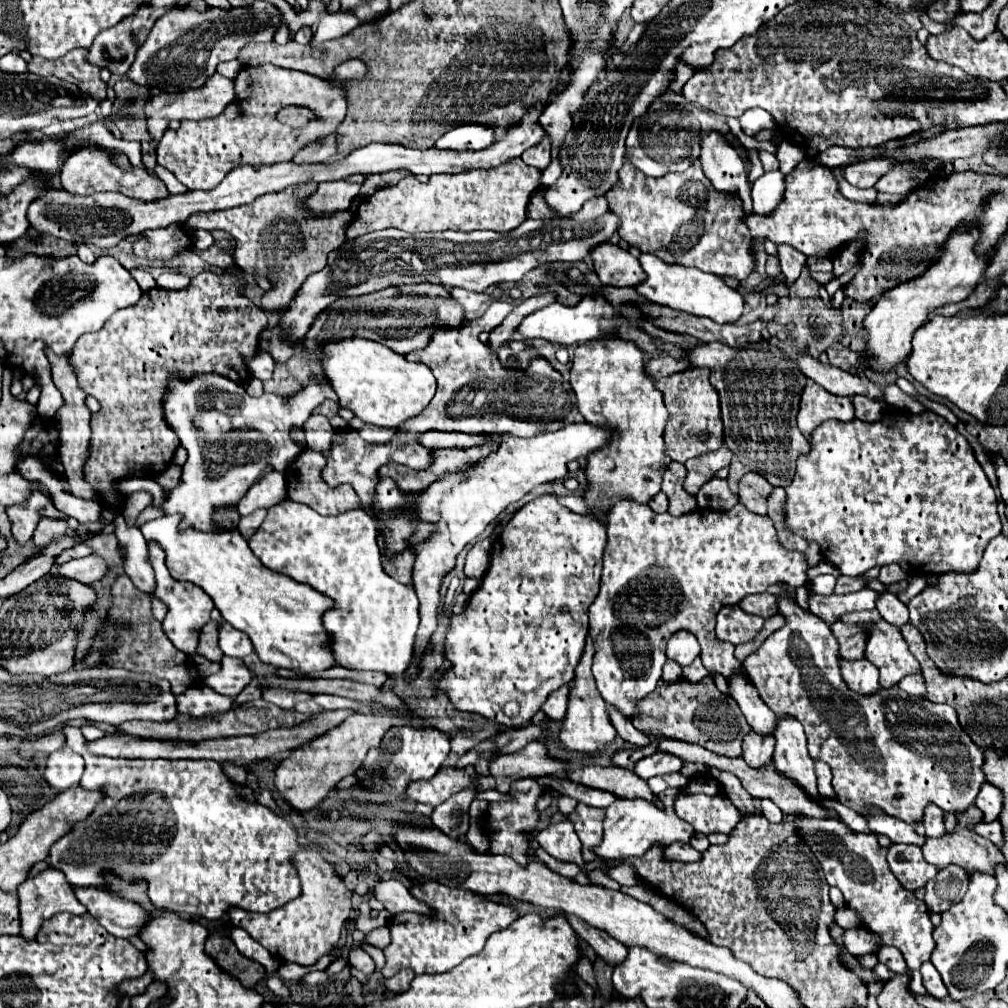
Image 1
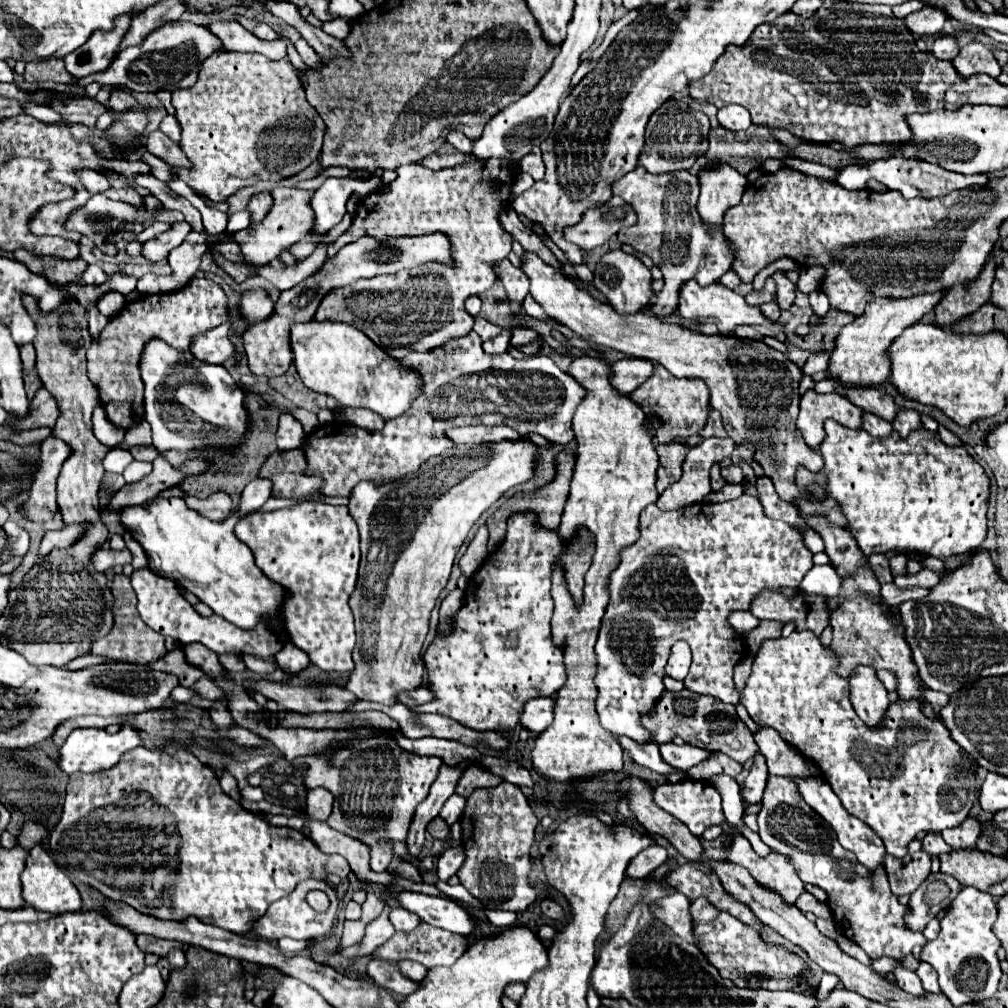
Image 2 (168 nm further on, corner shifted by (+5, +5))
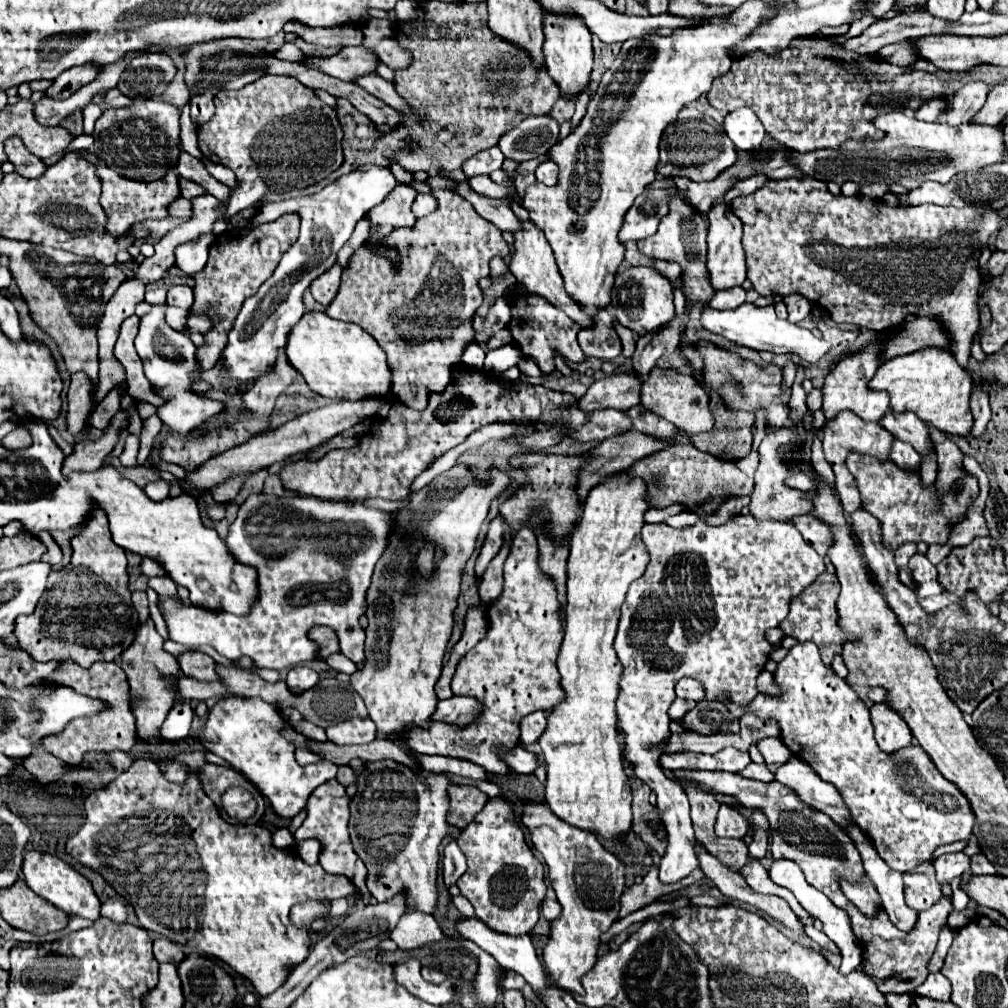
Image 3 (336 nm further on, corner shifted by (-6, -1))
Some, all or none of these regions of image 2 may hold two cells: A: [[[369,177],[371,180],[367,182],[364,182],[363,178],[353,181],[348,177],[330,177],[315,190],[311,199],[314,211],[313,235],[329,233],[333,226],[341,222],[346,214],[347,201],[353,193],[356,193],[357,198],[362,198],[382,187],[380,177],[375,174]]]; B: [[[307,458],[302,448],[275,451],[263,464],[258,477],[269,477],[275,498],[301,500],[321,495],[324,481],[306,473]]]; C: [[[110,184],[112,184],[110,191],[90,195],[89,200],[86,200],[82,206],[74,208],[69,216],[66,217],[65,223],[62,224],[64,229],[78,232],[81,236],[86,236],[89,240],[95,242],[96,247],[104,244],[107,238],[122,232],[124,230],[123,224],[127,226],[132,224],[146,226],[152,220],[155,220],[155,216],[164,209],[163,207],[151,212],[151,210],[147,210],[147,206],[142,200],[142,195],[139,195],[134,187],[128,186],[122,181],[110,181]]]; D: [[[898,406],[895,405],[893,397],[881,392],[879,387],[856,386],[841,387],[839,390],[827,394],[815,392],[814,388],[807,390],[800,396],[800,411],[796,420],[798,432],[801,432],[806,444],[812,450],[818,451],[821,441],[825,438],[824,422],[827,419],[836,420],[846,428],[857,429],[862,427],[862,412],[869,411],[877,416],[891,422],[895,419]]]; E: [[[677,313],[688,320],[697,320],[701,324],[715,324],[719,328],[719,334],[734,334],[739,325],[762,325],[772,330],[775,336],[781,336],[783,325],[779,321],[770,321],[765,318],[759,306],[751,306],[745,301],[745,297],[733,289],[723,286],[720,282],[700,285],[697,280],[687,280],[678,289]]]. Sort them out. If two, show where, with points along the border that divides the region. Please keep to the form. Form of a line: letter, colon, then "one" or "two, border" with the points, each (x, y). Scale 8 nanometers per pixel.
A: one
B: one
C: two, border (105, 195), (112, 199), (120, 199), (132, 204), (143, 204)
D: two, border (839, 390), (842, 395), (864, 410)
E: one

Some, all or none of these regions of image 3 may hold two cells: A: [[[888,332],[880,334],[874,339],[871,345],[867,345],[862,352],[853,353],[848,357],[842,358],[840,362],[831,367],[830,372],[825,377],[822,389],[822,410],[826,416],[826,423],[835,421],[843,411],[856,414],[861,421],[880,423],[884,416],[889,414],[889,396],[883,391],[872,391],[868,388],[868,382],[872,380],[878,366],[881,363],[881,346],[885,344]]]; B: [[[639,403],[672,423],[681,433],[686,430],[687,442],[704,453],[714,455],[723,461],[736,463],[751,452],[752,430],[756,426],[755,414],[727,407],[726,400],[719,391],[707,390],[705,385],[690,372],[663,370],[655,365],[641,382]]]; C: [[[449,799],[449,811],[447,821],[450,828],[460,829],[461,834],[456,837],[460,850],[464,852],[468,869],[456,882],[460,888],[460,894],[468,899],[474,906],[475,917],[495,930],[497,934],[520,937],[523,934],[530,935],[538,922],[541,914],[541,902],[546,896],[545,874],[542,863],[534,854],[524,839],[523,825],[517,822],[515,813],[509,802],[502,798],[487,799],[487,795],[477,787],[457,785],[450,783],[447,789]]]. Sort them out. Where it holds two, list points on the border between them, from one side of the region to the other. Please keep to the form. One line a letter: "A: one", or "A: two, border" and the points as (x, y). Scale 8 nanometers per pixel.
A: one
B: two, border (708, 390), (710, 410), (714, 421), (713, 426), (707, 431), (687, 436)
C: two, border (487, 799), (481, 810), (461, 831)

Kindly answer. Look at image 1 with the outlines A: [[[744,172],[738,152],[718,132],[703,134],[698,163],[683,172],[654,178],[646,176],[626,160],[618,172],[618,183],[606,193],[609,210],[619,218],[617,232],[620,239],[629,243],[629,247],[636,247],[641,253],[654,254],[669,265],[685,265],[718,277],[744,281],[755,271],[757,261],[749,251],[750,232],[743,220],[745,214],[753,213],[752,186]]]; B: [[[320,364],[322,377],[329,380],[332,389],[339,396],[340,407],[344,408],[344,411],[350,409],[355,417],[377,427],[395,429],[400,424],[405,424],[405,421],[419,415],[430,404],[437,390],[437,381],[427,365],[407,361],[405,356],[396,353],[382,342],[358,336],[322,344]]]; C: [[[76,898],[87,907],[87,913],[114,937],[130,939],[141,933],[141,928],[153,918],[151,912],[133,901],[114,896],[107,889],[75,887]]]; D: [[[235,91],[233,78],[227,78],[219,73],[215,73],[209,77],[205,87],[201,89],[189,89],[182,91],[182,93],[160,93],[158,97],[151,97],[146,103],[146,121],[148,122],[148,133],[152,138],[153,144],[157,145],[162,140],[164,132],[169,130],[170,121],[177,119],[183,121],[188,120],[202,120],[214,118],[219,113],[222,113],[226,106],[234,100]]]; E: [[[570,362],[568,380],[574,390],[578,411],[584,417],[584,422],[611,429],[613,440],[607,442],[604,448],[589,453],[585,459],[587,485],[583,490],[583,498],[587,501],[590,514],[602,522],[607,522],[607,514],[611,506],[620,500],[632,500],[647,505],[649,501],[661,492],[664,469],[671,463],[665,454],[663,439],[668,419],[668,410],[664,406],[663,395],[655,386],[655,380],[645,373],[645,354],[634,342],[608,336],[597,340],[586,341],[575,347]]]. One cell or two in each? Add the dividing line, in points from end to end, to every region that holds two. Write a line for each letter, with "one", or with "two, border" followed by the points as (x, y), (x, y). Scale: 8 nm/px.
A: two, border (698, 163), (715, 188), (739, 200), (744, 214)
B: one
C: one
D: one
E: one

